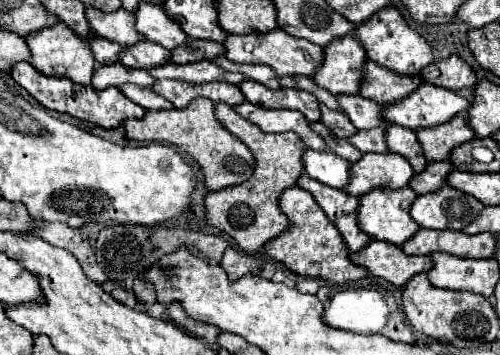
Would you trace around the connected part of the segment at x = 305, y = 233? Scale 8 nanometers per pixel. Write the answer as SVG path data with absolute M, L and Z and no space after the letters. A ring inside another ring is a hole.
M287 187L279 195L279 207L289 219L289 227L285 233L277 235L275 239L267 241L263 245L263 251L283 263L289 271L303 275L303 277L317 277L333 285L345 285L345 281L357 281L367 275L367 271L359 265L353 265L349 261L349 251L343 245L343 239L337 231L337 227L327 219L323 209L315 203L315 199L299 189L299 187Z

